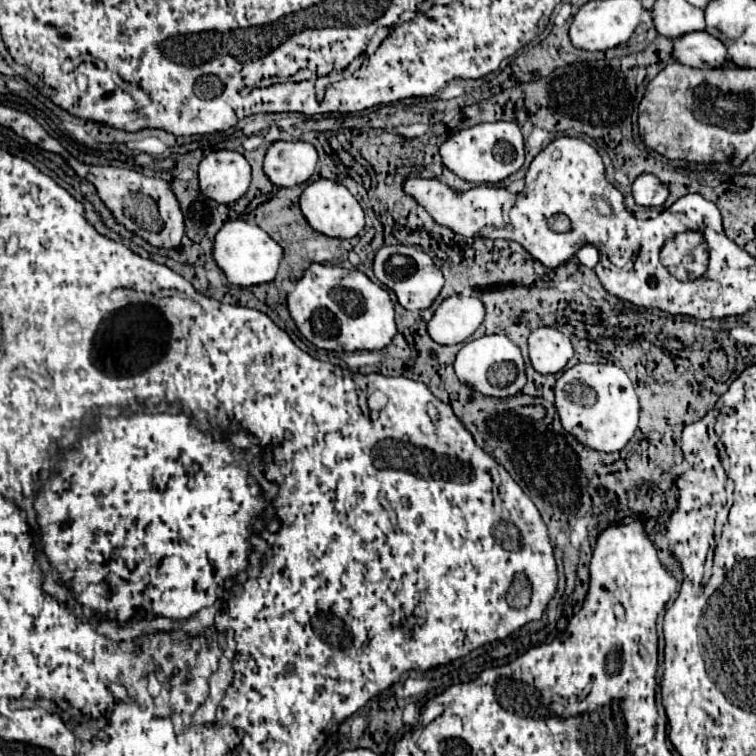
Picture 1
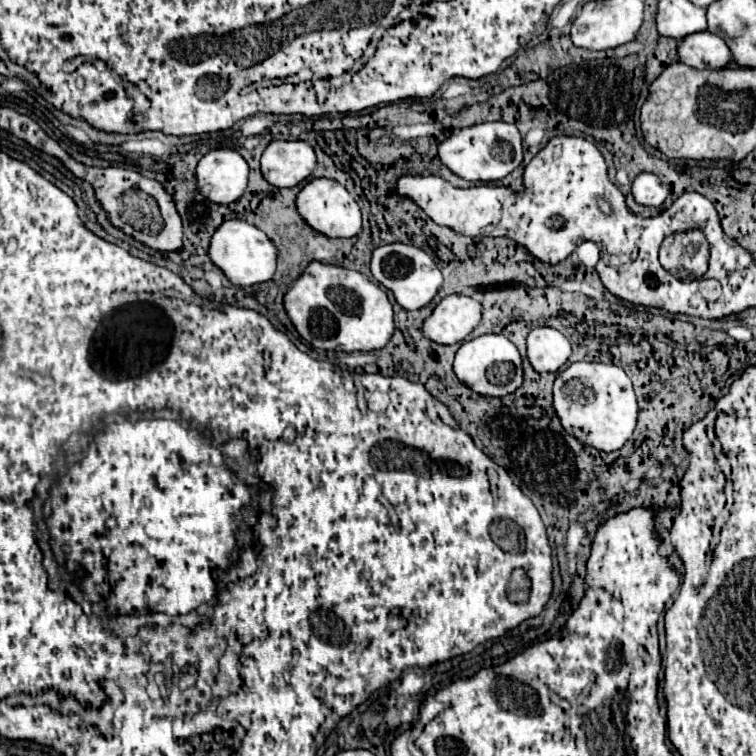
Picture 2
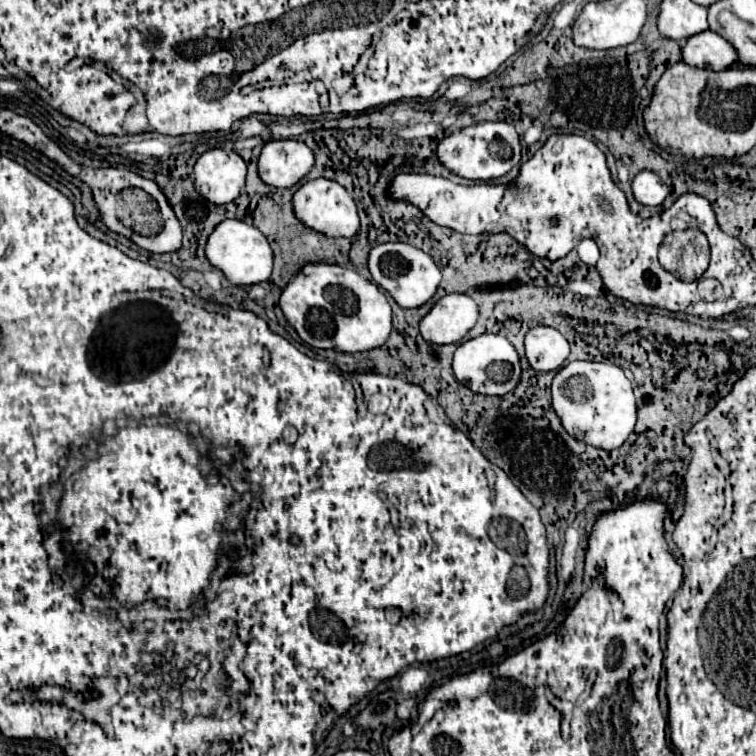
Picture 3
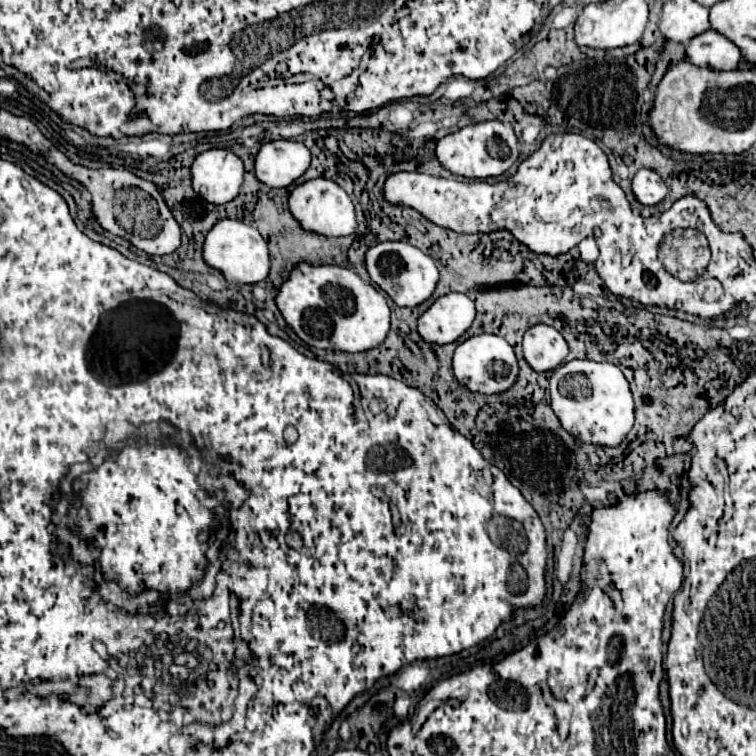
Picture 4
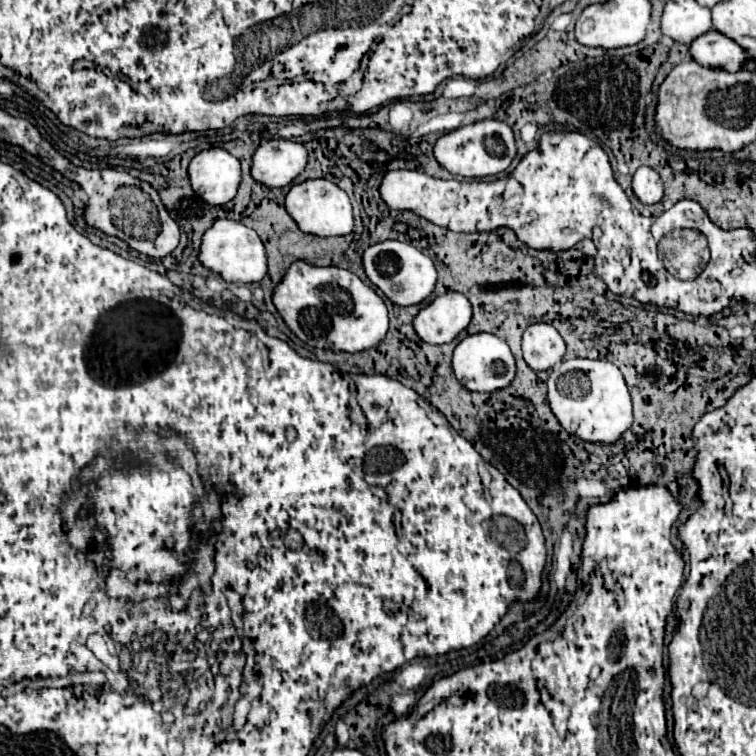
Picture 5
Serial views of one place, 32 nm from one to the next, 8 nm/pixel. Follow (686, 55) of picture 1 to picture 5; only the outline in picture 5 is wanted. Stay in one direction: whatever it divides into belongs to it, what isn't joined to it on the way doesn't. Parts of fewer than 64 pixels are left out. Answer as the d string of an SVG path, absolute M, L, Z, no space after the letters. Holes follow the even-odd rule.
M710 30L704 36L698 36L690 44L692 58L708 68L722 68L728 72L738 72L748 62L748 54L732 38Z

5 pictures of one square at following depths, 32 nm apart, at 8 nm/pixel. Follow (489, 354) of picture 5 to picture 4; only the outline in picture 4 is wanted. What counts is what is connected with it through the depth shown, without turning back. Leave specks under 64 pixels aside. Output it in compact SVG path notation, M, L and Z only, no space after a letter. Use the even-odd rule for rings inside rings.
M496 334L472 336L462 344L458 344L454 352L454 376L462 386L466 386L472 392L482 392L482 394L506 392L518 376L514 350L502 336L496 336Z

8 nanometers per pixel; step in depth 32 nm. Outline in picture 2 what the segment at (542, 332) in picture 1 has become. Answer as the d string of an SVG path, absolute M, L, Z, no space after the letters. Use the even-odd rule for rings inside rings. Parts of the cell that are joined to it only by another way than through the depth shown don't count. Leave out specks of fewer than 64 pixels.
M538 326L526 338L528 360L536 372L558 372L570 358L570 342L556 328Z

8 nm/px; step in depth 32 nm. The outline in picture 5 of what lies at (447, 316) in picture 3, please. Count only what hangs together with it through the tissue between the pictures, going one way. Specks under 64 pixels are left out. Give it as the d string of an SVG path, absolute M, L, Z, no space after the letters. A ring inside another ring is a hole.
M446 292L422 308L412 324L420 340L426 344L446 344L468 326L470 318L472 306L468 298L460 292Z

